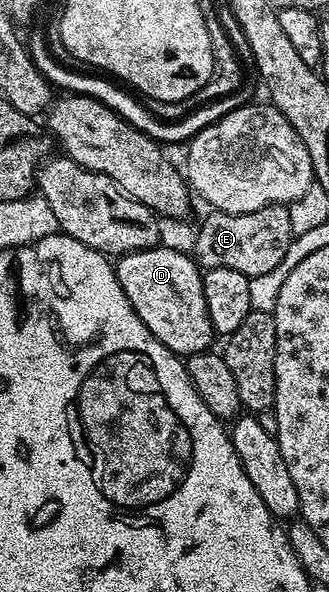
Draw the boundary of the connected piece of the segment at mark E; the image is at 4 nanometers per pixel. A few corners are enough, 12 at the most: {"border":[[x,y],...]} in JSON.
{"border":[[287,206],[208,215],[203,270],[251,279],[277,268],[293,233]]}

